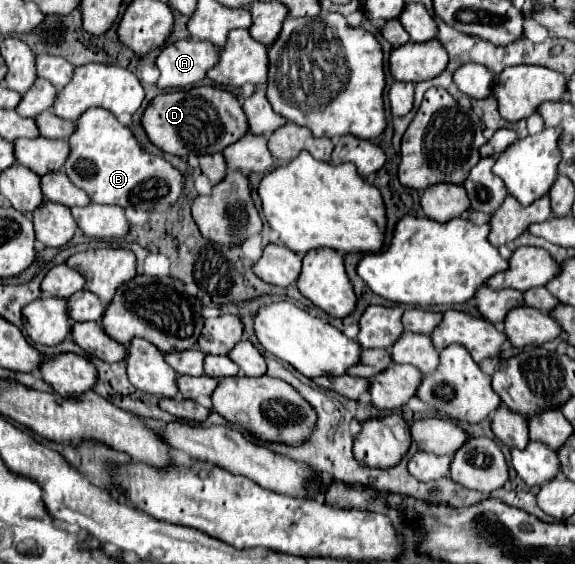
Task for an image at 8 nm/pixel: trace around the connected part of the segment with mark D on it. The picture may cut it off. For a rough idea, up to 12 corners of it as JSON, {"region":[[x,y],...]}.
{"region":[[218,86],[156,96],[142,124],[174,156],[222,152],[250,130]]}

